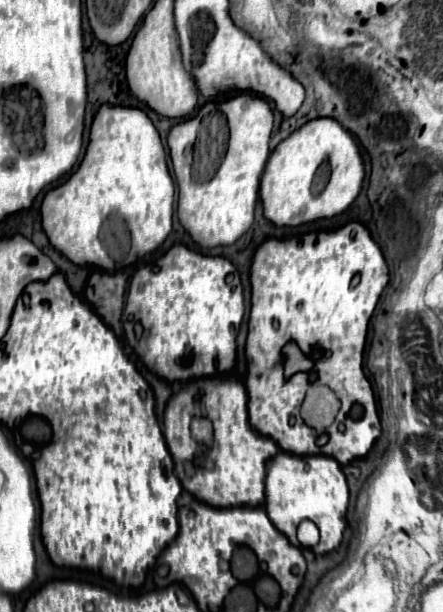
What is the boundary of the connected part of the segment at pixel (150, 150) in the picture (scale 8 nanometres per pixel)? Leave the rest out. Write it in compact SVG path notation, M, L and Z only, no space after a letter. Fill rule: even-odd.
M102 105L94 117L86 157L78 171L60 187L46 193L42 201L42 227L52 247L72 263L94 265L116 271L120 265L136 263L138 257L156 251L172 231L174 183L168 173L160 135L148 115L140 109ZM112 215L124 219L132 247L124 261L116 263L102 247L100 229Z

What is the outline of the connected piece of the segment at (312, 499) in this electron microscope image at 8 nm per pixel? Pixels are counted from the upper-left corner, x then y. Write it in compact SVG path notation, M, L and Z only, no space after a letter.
M280 451L268 461L266 473L266 503L264 509L278 525L280 533L286 533L292 545L298 545L296 529L300 521L314 521L320 529L320 543L312 549L316 555L326 555L334 551L346 529L346 509L348 509L348 483L336 459L326 455L290 455Z

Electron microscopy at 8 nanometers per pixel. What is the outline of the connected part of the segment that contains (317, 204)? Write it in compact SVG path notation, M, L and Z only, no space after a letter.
M334 119L308 121L286 137L266 163L260 181L264 217L276 227L298 227L344 213L362 191L364 165L350 133Z

